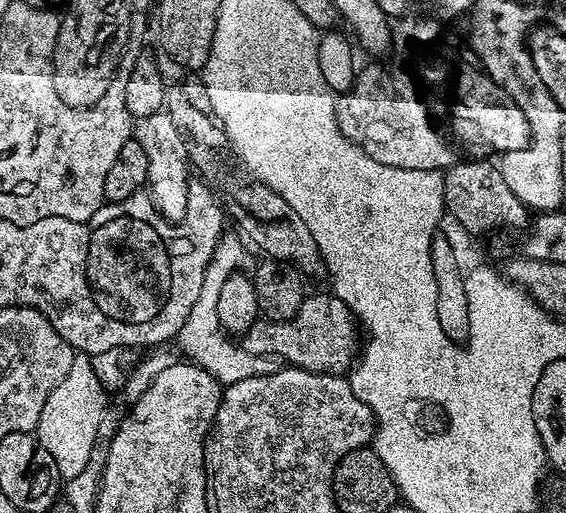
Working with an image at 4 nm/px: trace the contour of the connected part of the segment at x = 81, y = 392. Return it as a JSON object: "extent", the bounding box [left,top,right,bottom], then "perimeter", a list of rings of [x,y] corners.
{"extent":[38,353,108,481],"perimeter":[[[76,353],[71,370],[45,399],[41,409],[38,440],[53,461],[56,473],[66,481],[71,480],[87,466],[92,448],[97,441],[100,420],[108,407],[107,390],[98,380],[88,353]]]}

